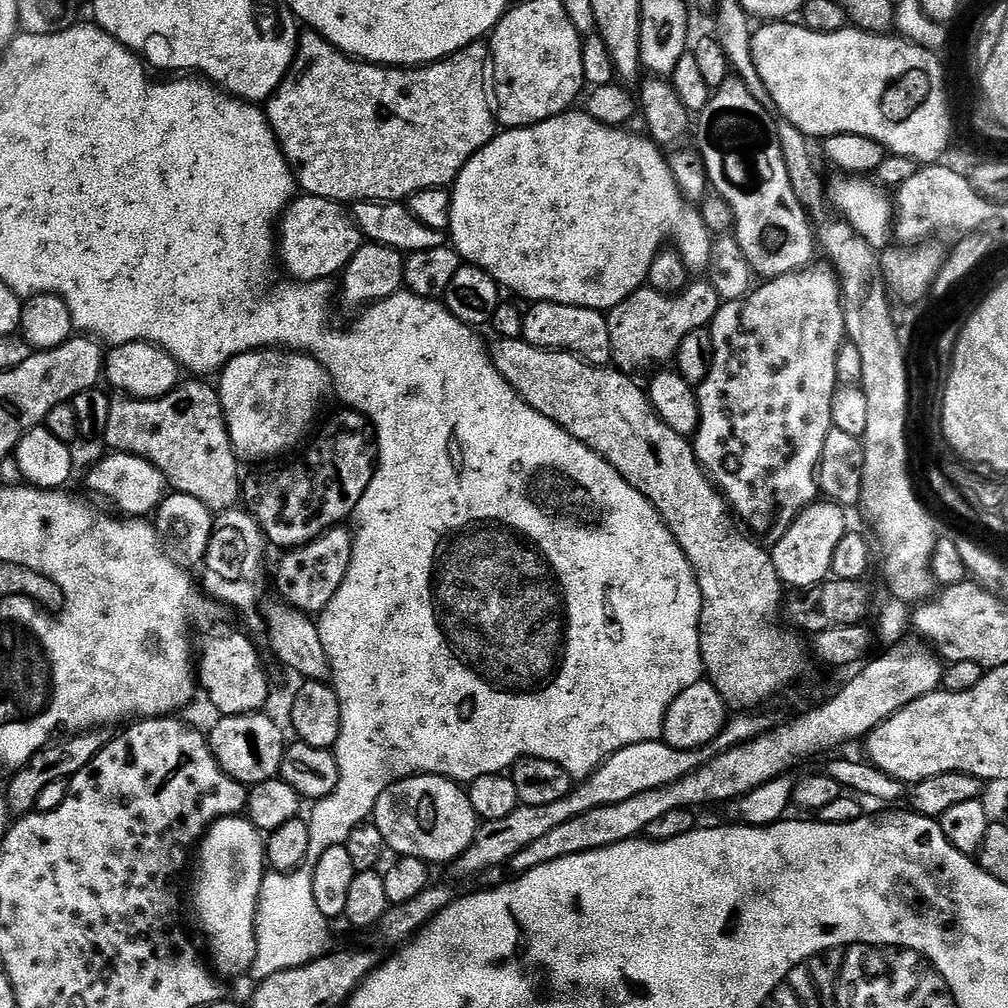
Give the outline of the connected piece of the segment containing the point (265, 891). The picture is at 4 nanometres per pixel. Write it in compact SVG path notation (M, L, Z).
M305 862L292 872L269 871L265 875L256 907L256 960L250 969L253 981L259 982L282 970L310 964L325 955L329 920L314 906L312 864Z

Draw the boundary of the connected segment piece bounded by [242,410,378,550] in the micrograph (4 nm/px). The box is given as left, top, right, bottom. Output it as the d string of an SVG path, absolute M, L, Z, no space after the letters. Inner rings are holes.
M340 410L337 416L332 416L324 424L324 429L320 433L317 431L315 433L316 441L308 448L308 453L305 454L301 460L296 460L293 462L289 468L272 468L276 466L264 466L261 472L252 472L243 477L242 480L242 504L248 512L252 514L257 523L260 524L261 530L264 532L267 543L269 545L277 544L280 550L287 550L289 548L301 548L306 542L310 542L315 536L320 536L328 528L334 528L345 523L344 519L351 517L355 513L358 502L362 498L362 494L366 490L366 486L370 486L372 481L372 473L374 471L374 465L378 460L378 452L374 447L374 429L368 422L367 416L364 416L360 412L353 412L351 410Z

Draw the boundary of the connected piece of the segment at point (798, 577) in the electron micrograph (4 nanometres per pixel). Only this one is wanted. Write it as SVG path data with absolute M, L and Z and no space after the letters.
M827 498L817 499L798 513L791 526L775 541L776 545L770 548L781 585L788 587L789 584L792 590L807 590L832 576L834 549L846 531L844 516L845 509Z

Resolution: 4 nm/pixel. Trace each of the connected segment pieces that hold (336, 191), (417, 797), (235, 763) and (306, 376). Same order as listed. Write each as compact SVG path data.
M304 30L299 33L296 56L292 59L286 78L280 88L266 101L266 115L272 133L280 143L301 193L335 200L337 202L359 202L362 200L382 200L385 202L404 202L418 190L427 188L448 188L455 181L458 173L475 152L487 146L492 137L497 135L498 120L494 115L494 104L490 92L484 89L486 73L490 68L490 48L487 43L477 42L458 50L453 56L439 60L437 64L425 64L422 68L385 68L382 64L366 64L363 60L353 60L344 52L324 40L317 32Z
M408 776L391 784L376 803L374 823L382 830L382 838L389 849L392 848L400 858L419 860L429 866L435 864L451 865L459 858L458 848L450 846L470 846L474 842L478 827L478 817L474 806L470 806L467 791L457 781L448 780L445 776Z
M258 711L217 719L212 733L209 731L206 736L212 756L220 763L221 770L245 786L274 780L280 775L280 762L284 757L286 739L280 733L279 726L264 715L263 711Z
M291 350L243 352L224 365L218 379L220 405L224 411L228 438L241 461L272 462L275 461L272 460L275 456L290 451L308 431L313 431L312 423L320 412L320 403L323 402L324 395L329 395L330 392L328 371L313 356Z

